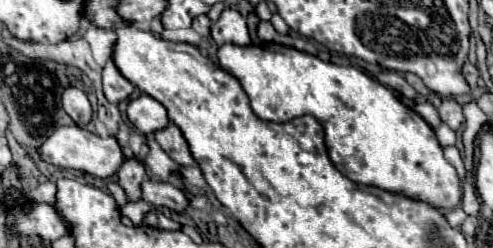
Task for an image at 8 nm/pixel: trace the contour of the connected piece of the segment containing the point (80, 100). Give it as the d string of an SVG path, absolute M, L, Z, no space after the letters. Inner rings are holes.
M66 88L64 94L62 94L62 104L64 104L64 110L66 114L80 126L84 128L90 118L92 118L92 106L86 98L86 94L78 88Z

